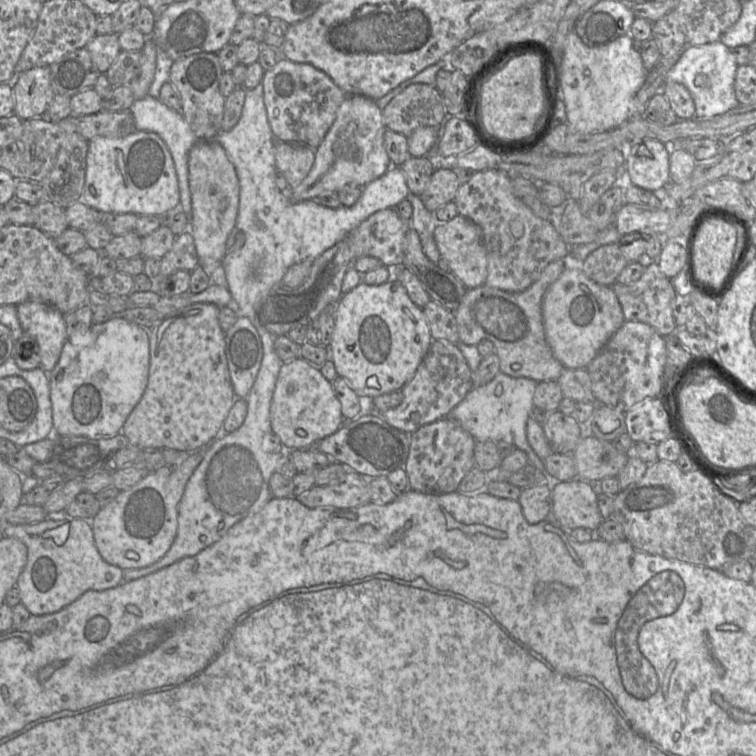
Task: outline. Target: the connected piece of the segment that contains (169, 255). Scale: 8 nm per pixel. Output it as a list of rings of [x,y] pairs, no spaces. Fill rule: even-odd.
[[[185,231],[176,237],[171,249],[161,258],[160,277],[168,277],[179,270],[191,272],[199,265],[193,236]]]

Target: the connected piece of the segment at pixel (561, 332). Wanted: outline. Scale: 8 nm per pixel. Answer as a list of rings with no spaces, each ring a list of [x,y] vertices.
[[[567,267],[549,286],[542,301],[542,314],[546,340],[566,369],[585,369],[625,322],[612,286],[590,280],[581,267]]]

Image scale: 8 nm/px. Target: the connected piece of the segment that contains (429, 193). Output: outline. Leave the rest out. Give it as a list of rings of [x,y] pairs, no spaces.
[[[442,166],[434,171],[420,198],[426,209],[435,212],[454,200],[460,185],[456,171],[449,166]]]

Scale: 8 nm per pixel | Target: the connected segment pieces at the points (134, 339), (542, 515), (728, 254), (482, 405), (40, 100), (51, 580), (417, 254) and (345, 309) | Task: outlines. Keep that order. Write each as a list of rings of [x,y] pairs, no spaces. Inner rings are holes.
[[[110,318],[71,334],[63,346],[59,361],[49,374],[54,427],[53,438],[49,439],[55,441],[60,436],[105,439],[121,433],[147,386],[149,361],[148,330],[123,318]]]
[[[551,485],[522,489],[517,502],[529,524],[534,525],[548,521],[548,516],[551,515]]]
[[[710,219],[700,228],[693,249],[694,281],[711,292],[723,286],[732,260],[736,229],[720,219]]]
[[[499,372],[487,384],[472,388],[465,398],[443,418],[457,421],[463,429],[470,433],[475,441],[500,442],[512,444],[524,451],[540,472],[545,471],[543,461],[531,448],[526,435],[526,425],[531,416],[533,397],[538,382],[529,378],[515,378]]]
[[[35,67],[12,81],[14,114],[21,119],[40,117],[55,97],[50,81],[50,67]]]
[[[48,518],[34,524],[10,525],[3,531],[4,537],[16,538],[27,547],[27,564],[16,586],[21,603],[33,616],[56,613],[87,591],[103,591],[122,583],[124,571],[102,558],[89,520]]]
[[[411,227],[403,241],[403,253],[402,267],[417,277],[430,301],[455,312],[468,287],[452,272],[440,269],[424,254],[419,234]]]
[[[396,279],[381,285],[361,282],[343,294],[336,304],[335,329],[328,349],[338,376],[344,378],[360,398],[401,390],[415,375],[433,341],[423,309],[410,300],[404,286]]]

